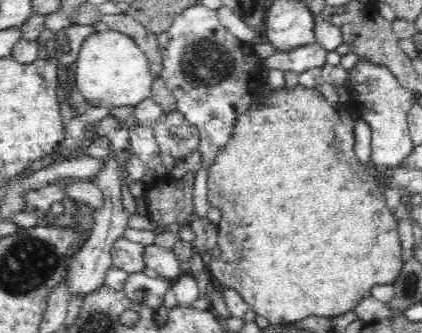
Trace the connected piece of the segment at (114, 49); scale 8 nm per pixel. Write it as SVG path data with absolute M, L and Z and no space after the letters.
M96 31L84 40L75 62L75 79L83 98L91 106L119 108L135 107L145 98L151 97L154 76L150 71L150 61L129 35L121 31Z

